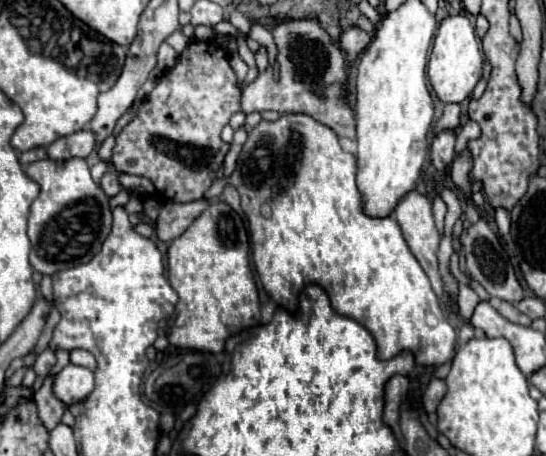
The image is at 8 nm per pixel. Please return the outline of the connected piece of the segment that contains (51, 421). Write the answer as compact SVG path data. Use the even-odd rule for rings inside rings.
M47 377L43 387L35 393L39 419L41 419L41 423L45 425L47 431L55 429L61 423L61 417L63 417L63 411L65 411L65 405L59 399L55 399L53 393L51 393L51 381L53 381L53 377Z

